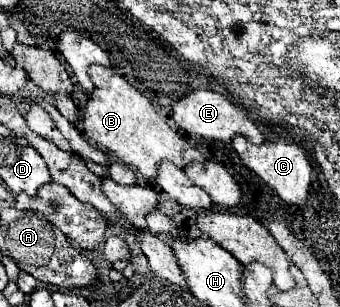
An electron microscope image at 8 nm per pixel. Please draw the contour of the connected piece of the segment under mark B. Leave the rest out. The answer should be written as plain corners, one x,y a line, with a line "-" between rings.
89,66
89,76
95,86
83,114
83,134
89,142
111,152
119,162
135,166
149,180
155,180
157,162
165,158
179,168
191,162
205,162
205,156
197,148
187,146
187,140
163,122
153,104
113,68

